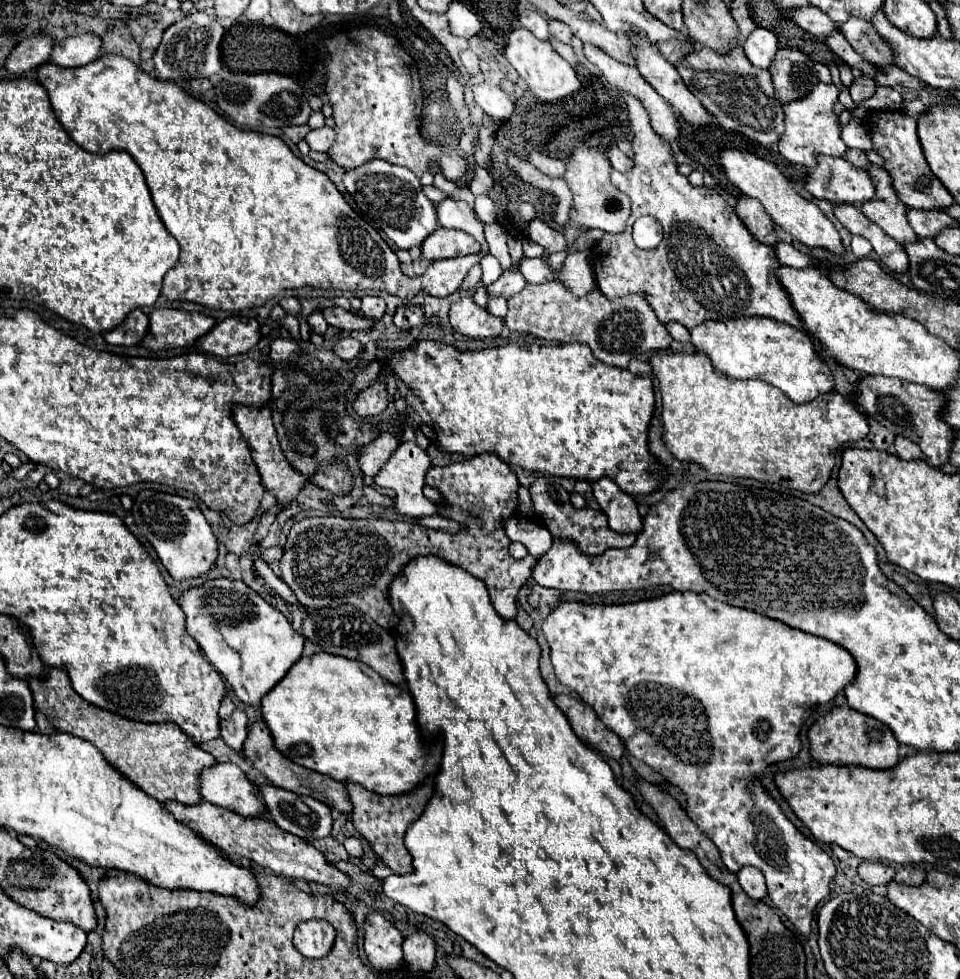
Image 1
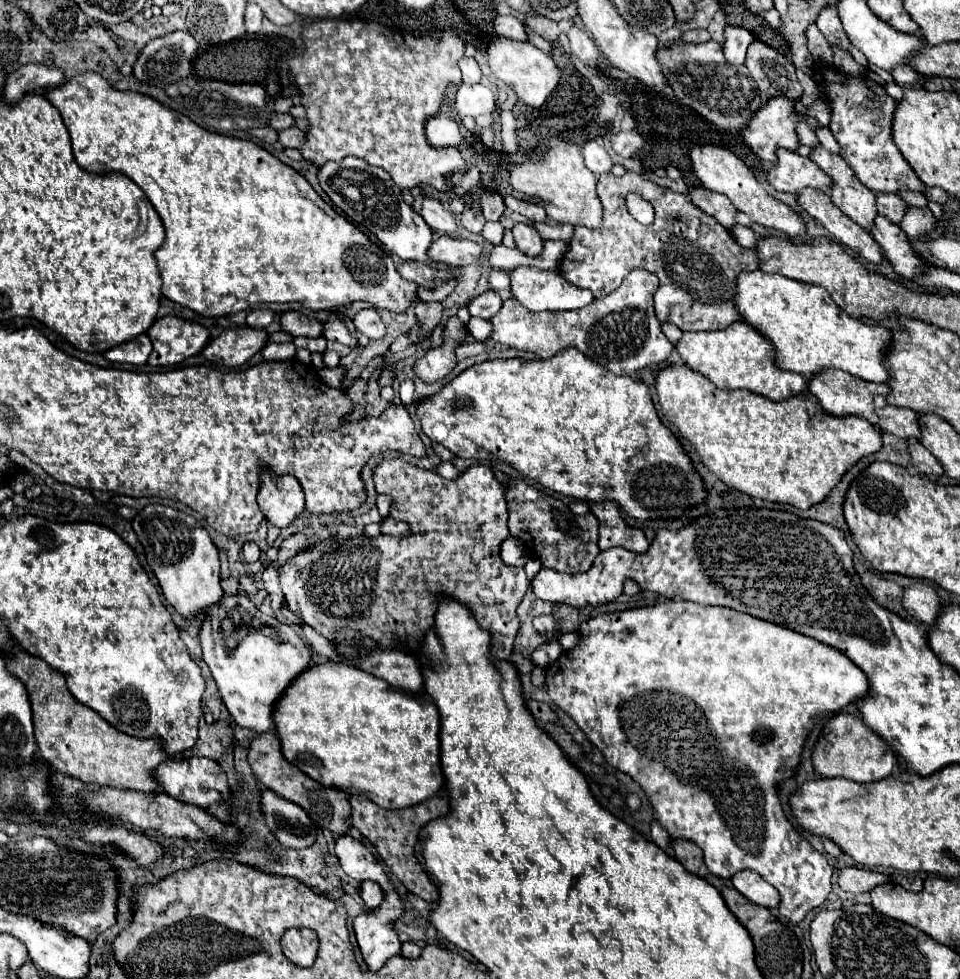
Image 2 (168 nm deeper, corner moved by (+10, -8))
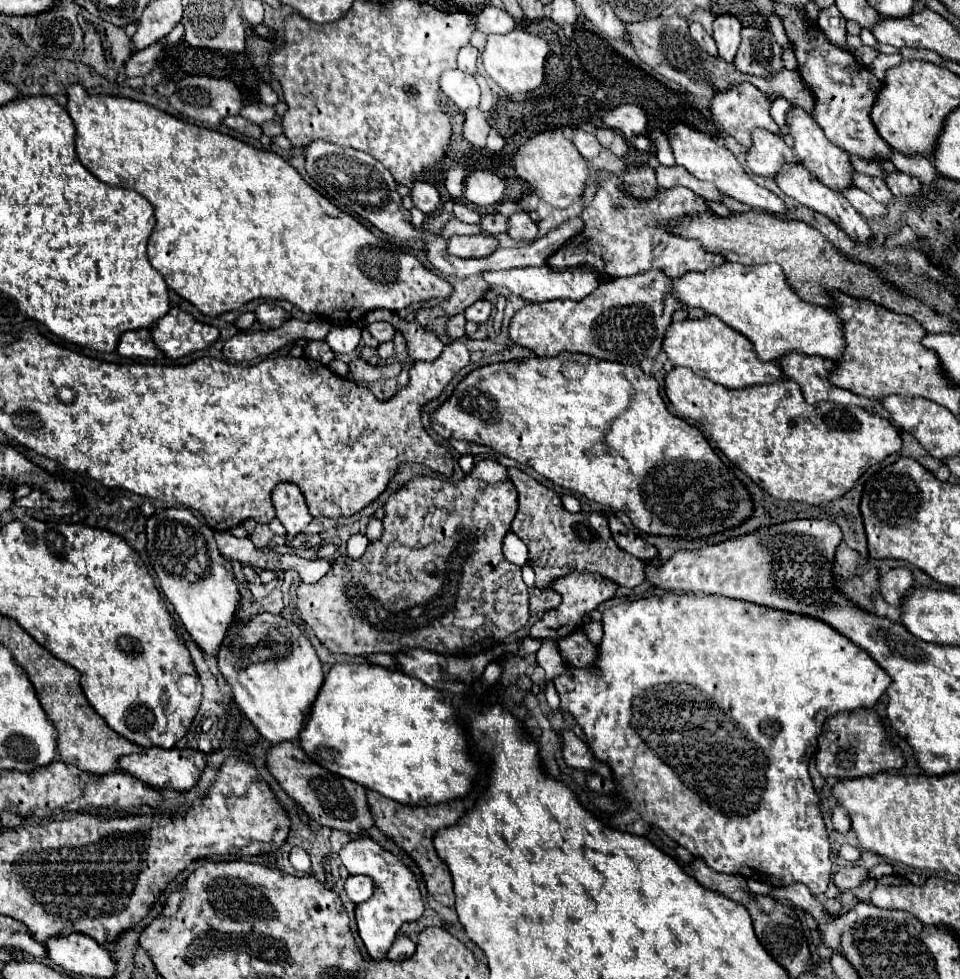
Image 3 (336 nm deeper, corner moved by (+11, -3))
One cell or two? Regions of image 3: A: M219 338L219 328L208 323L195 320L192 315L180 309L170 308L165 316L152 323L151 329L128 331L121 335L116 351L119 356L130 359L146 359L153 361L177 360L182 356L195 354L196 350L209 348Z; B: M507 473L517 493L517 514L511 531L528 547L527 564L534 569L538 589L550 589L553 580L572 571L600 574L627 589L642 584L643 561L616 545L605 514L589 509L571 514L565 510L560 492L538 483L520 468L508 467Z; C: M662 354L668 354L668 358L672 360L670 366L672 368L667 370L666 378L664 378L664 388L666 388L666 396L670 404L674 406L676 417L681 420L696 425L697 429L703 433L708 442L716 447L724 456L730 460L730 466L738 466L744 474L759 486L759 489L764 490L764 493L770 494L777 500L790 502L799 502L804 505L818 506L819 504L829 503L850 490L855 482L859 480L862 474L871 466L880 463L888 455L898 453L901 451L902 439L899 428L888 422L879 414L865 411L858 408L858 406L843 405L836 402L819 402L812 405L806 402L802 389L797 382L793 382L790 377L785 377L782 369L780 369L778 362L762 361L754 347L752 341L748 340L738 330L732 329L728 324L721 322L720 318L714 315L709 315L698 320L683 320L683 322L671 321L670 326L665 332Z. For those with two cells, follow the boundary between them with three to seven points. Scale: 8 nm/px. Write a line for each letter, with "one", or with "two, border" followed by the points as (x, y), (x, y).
A: two, border (151, 329), (152, 343), (160, 351), (164, 359)
B: one
C: two, border (672, 367), (687, 366), (702, 377), (726, 387), (773, 383), (784, 378)

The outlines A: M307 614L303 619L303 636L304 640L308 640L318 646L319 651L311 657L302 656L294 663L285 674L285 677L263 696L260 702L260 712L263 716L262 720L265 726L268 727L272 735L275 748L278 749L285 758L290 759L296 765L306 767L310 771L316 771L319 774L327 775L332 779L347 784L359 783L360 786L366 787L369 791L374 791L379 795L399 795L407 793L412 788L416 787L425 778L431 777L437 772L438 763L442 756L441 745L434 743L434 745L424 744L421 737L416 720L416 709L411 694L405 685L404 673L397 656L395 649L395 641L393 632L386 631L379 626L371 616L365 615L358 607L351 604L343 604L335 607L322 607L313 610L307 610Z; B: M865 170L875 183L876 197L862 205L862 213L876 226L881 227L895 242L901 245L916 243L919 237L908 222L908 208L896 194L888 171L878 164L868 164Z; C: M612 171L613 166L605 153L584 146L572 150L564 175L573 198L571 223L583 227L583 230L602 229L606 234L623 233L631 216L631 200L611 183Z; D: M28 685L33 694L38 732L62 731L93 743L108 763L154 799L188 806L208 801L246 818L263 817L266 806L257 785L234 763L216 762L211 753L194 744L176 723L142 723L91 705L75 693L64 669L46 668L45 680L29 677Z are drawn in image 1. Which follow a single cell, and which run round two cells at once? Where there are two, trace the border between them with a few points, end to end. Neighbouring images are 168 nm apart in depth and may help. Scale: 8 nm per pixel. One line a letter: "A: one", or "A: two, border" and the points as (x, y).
A: two, border (319, 651), (331, 652), (364, 662), (388, 682), (402, 685)
B: one
C: one
D: two, border (216, 764), (208, 767), (200, 775), (199, 793), (204, 800)

